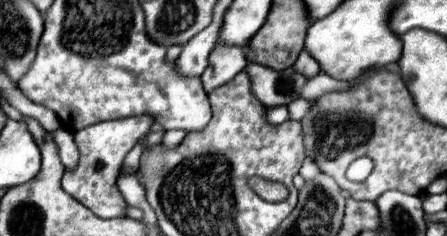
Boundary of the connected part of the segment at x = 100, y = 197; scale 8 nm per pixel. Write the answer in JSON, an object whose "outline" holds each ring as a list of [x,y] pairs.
{"outline":[[[142,114],[142,116],[128,116],[110,122],[98,122],[80,132],[74,132],[74,140],[80,150],[80,164],[74,170],[64,172],[62,188],[100,218],[124,216],[126,202],[120,190],[116,188],[116,178],[124,156],[136,146],[140,138],[144,138],[150,132],[152,124],[154,118],[150,114]]]}

